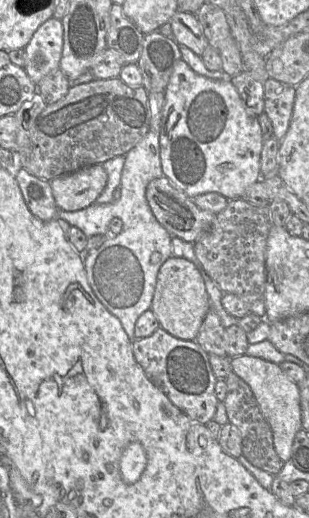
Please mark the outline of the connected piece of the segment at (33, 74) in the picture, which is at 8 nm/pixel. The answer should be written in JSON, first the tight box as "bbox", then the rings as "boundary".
{"bbox":[24,17,62,84],"boundary":[[[51,17],[36,30],[31,41],[25,47],[24,69],[35,84],[38,84],[52,71],[60,69],[62,49],[61,19]]]}

